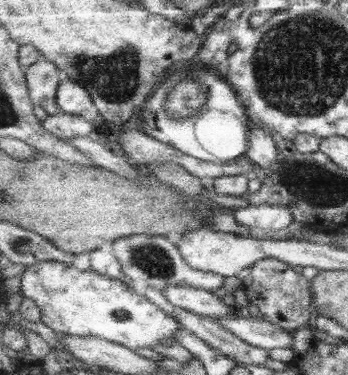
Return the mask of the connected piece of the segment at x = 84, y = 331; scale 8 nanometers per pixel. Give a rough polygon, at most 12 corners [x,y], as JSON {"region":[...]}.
{"region":[[46,260],[19,292],[43,322],[132,350],[176,340],[174,314],[130,284]]}

